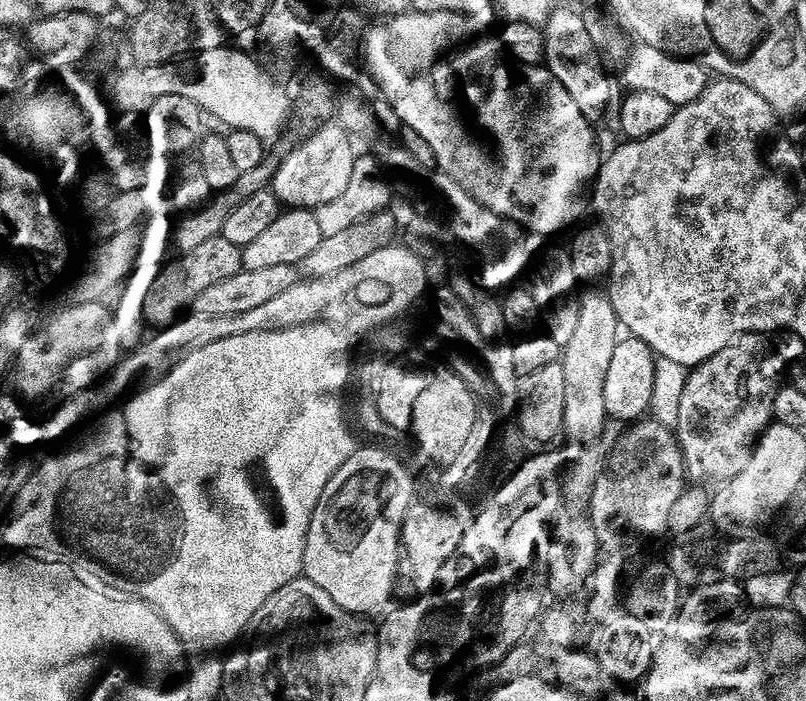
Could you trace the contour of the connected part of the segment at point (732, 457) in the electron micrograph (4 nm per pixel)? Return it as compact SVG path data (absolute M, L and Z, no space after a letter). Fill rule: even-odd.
M759 331L740 333L689 371L674 431L682 450L684 471L693 485L704 486L709 483L707 480L721 482L734 478L740 470L745 469L759 436L774 420L774 394L785 375L786 361L772 347L769 337L760 335Z

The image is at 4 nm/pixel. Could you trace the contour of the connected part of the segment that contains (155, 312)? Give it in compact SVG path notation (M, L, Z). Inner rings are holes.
M222 235L202 242L195 250L190 250L190 254L169 259L157 271L153 285L147 291L144 310L145 325L159 330L168 324L173 324L175 320L185 315L186 310L191 309L194 298L198 298L202 290L214 286L214 282L222 282L222 278L230 278L230 274L238 274L241 267L242 249L234 246L234 242L226 242L226 238Z

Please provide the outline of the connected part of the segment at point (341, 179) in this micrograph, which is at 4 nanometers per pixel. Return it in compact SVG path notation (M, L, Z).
M321 124L315 132L305 135L297 148L283 153L280 166L270 185L270 191L288 208L311 208L315 210L333 198L338 198L350 182L350 170L354 170L357 153L352 152L354 141L339 124Z

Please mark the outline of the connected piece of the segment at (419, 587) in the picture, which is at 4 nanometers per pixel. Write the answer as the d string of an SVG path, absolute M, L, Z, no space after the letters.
M413 504L406 510L406 518L400 527L400 566L398 569L398 588L399 591L405 592L405 597L415 598L421 592L428 592L434 586L434 582L438 578L438 570L442 570L442 566L446 562L446 558L450 558L454 554L454 550L458 546L458 542L462 538L465 525L460 524L460 520L456 516L451 516L448 512L443 512L440 508L431 508L428 504Z

